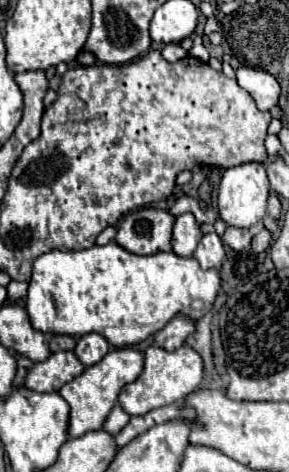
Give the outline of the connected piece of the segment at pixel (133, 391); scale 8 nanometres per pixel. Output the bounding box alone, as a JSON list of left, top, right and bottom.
[118,345,204,415]

